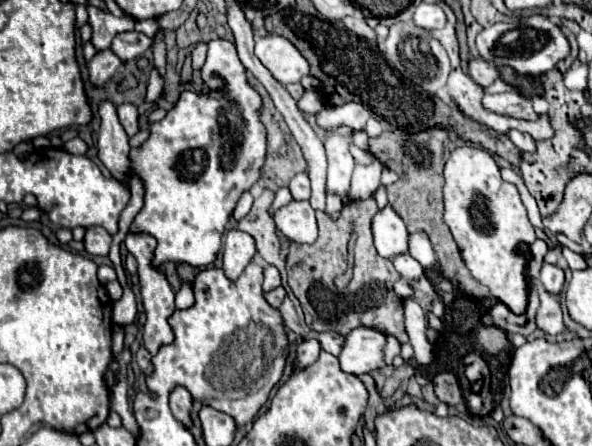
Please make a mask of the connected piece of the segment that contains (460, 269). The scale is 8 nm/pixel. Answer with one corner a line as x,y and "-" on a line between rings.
428,129
418,135
394,135
394,133
382,133
376,139
368,141
368,151
388,169
398,173
398,181
390,187
386,187
388,193
388,203
392,209
402,217
402,221
408,227
408,233
424,231
432,245
434,251
438,253
438,263
440,271
446,279
456,281
458,287
476,297
476,299
486,299
490,297
490,289
474,281
474,277
464,269
464,261
460,261
460,251
456,249
456,241
452,241
452,233
448,233
448,225
444,225
442,219
442,187
444,187
444,161
448,159
450,153
450,141
448,141
448,131
446,129

